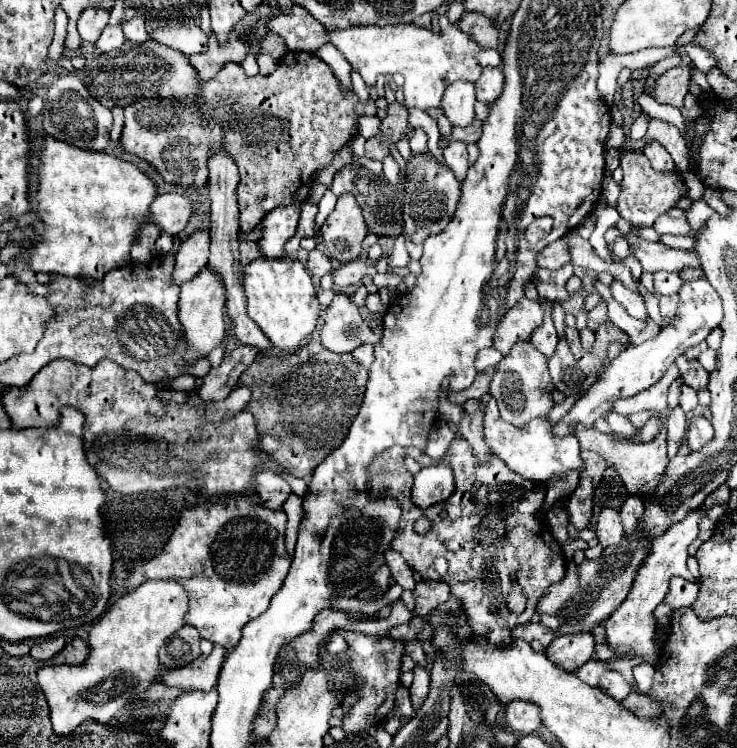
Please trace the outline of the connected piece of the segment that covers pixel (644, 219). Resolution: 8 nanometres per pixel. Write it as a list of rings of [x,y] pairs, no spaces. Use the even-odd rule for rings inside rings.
[[[641,152],[623,154],[621,168],[623,168],[623,182],[621,182],[619,202],[617,202],[619,204],[617,210],[621,218],[629,220],[635,228],[645,228],[645,226],[653,226],[657,216],[675,208],[675,202],[679,200],[679,186],[683,186],[679,173],[671,174],[651,170],[647,158]]]

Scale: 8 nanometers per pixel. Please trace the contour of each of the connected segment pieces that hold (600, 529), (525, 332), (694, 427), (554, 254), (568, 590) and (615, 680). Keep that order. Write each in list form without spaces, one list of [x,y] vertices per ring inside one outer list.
[[[603,508],[597,520],[597,540],[601,546],[615,546],[623,538],[623,526],[619,512],[613,508]]]
[[[521,298],[501,320],[501,324],[495,330],[493,336],[493,348],[501,354],[507,354],[511,346],[519,340],[527,340],[531,336],[531,330],[543,322],[543,310],[539,302],[533,302],[529,298]]]
[[[701,414],[691,416],[689,420],[689,428],[687,428],[687,444],[691,450],[699,450],[699,446],[705,446],[707,440],[713,438],[713,426],[707,418],[703,418]]]
[[[557,240],[551,246],[545,246],[543,252],[539,252],[537,256],[537,266],[547,268],[547,270],[559,270],[563,264],[569,264],[569,248],[565,244],[565,240]]]
[[[573,562],[567,564],[565,578],[559,584],[547,588],[547,592],[537,602],[539,614],[557,614],[557,610],[563,608],[567,598],[571,598],[571,594],[575,594],[575,590],[577,590],[577,572],[575,570],[577,570],[577,566]]]
[[[609,670],[609,672],[605,672],[601,676],[599,688],[603,692],[607,692],[615,700],[621,700],[621,698],[625,698],[631,692],[631,684],[625,682],[625,678],[619,672],[615,672],[615,670]]]

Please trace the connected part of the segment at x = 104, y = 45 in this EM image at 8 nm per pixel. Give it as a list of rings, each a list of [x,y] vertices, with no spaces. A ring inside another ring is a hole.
[[[117,24],[117,26],[105,26],[101,38],[95,42],[95,48],[101,50],[101,52],[111,52],[111,50],[121,48],[123,42],[125,42],[125,38],[123,38],[121,24]]]

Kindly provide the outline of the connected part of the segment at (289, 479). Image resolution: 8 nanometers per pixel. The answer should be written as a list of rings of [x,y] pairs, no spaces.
[[[279,472],[281,476],[283,476],[283,480],[291,486],[291,490],[297,494],[297,496],[303,496],[303,494],[307,494],[307,490],[309,490],[309,480],[303,480],[303,478],[295,478],[295,476],[291,476],[291,474],[287,474],[287,472]]]

